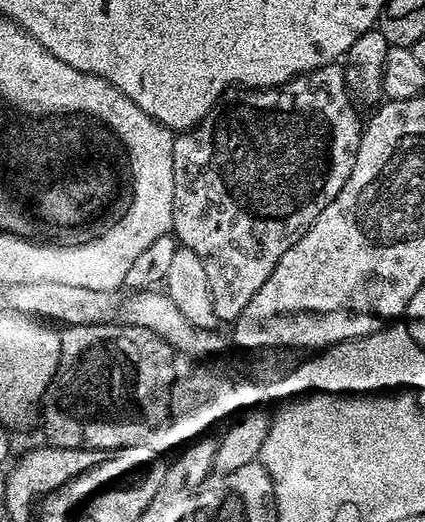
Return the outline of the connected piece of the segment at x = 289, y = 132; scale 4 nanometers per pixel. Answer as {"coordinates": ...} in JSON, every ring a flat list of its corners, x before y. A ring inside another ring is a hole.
{"coordinates":[[334,63,324,65,315,71,306,73,303,77,296,77,287,82,286,85,279,85,276,89,246,89,244,87,234,87,222,95,221,100,217,102,216,107,207,114,194,129,186,129,178,132,173,139,173,228,171,230,174,237,184,248,195,251,195,255,199,255,199,260,203,263,203,267,207,270,207,279,211,283,211,304,215,307,215,315,218,322,232,323,239,319,239,315,243,315,243,307,247,307,247,303,251,303,255,291,259,291,259,287,263,287,263,283,267,283,267,275,271,275,271,271,275,271,275,267,279,263,279,259,283,259,283,255,287,255,287,251,291,251,291,247,295,247,295,243,299,243,299,239,309,230,311,223,315,223,315,219,319,219,319,215,323,211,323,207,327,207,327,203,331,203,331,199,335,199,335,195,339,195,339,191,343,191,343,183,347,183,347,179,351,175,351,167,355,167,355,155,359,151,359,143,361,142,361,130,363,128,363,117,360,117,358,106,352,97,349,96,349,88,345,82,345,70,340,64]]}

